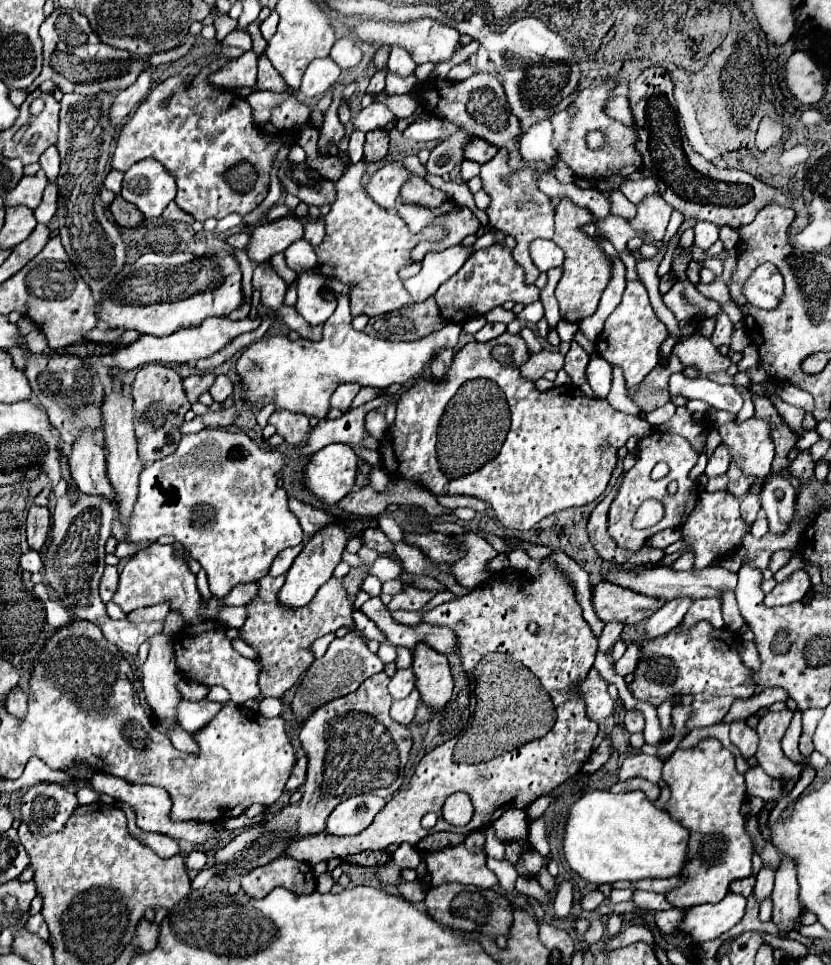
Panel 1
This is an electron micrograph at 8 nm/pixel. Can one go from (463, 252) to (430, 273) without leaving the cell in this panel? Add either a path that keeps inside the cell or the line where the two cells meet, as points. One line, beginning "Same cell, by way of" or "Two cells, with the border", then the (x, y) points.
Same cell, by way of (446, 263)

